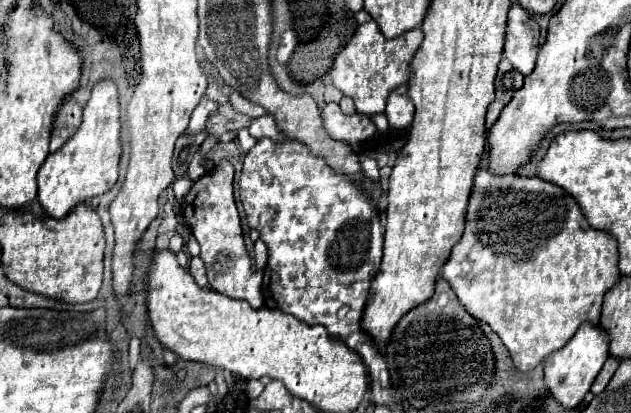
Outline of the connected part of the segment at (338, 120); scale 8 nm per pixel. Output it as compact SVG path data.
M334 102L322 108L322 122L324 122L324 130L328 132L328 136L332 136L334 140L348 142L348 144L364 142L376 134L376 128L368 116L364 114L346 116L342 114L340 106Z

